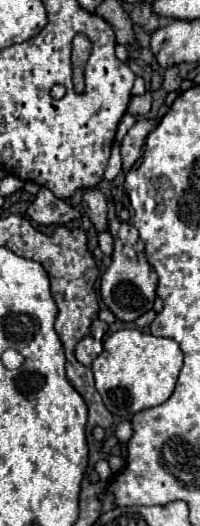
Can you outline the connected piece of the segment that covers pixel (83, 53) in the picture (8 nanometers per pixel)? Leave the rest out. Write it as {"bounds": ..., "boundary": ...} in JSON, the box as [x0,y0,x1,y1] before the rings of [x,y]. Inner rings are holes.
{"bounds":[72,35,91,93],"boundary":[[[76,35],[72,42],[73,85],[77,93],[83,93],[85,81],[83,81],[83,65],[87,62],[91,53],[91,41],[85,35]]]}

